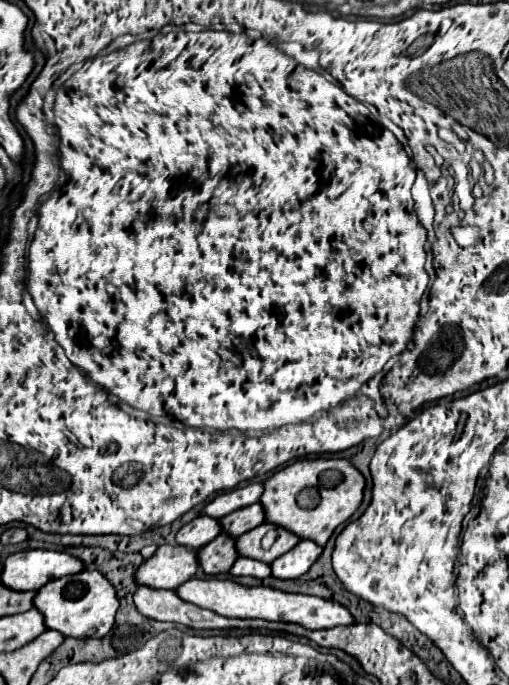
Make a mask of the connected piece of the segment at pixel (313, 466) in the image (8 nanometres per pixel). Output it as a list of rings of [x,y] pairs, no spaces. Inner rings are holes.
[[[318,458],[318,460],[298,460],[290,466],[278,470],[264,482],[264,492],[260,496],[260,504],[264,508],[264,522],[286,528],[302,540],[312,540],[318,546],[324,546],[336,526],[346,522],[362,502],[364,492],[364,476],[344,458]],[[304,488],[316,488],[320,494],[320,502],[306,510],[298,504],[298,494]]]

